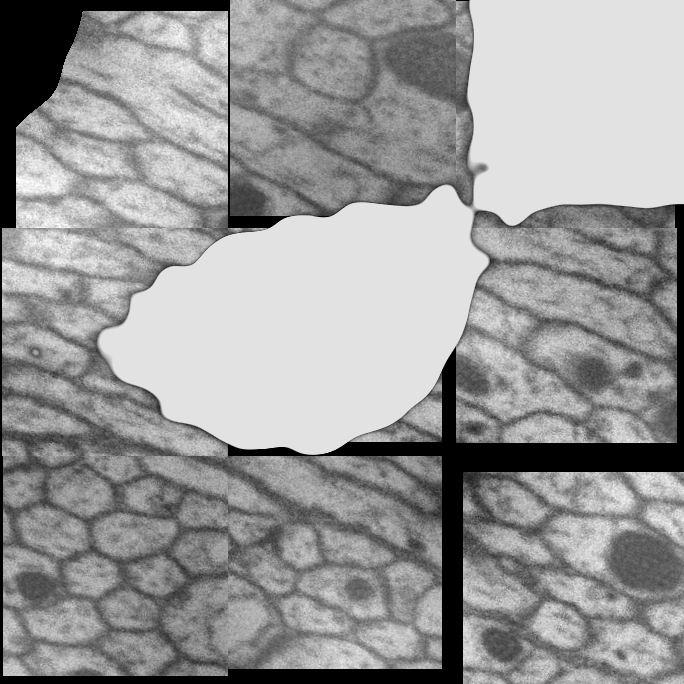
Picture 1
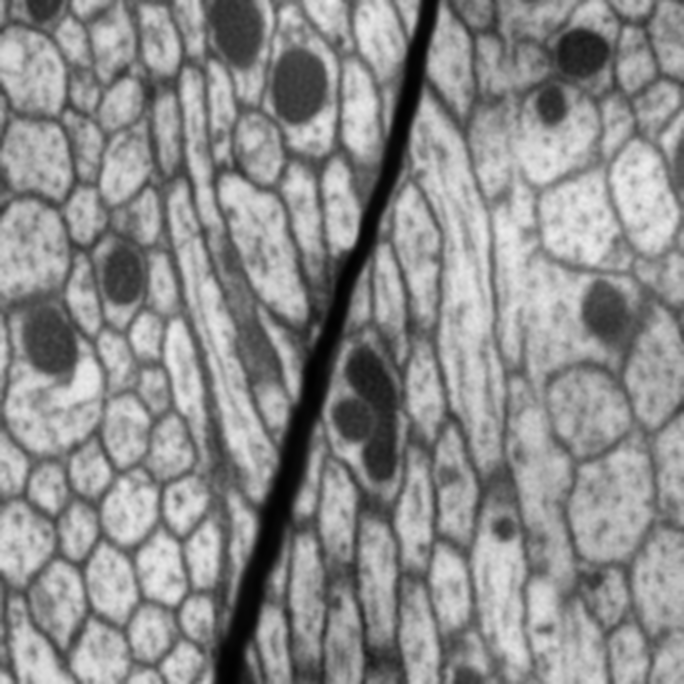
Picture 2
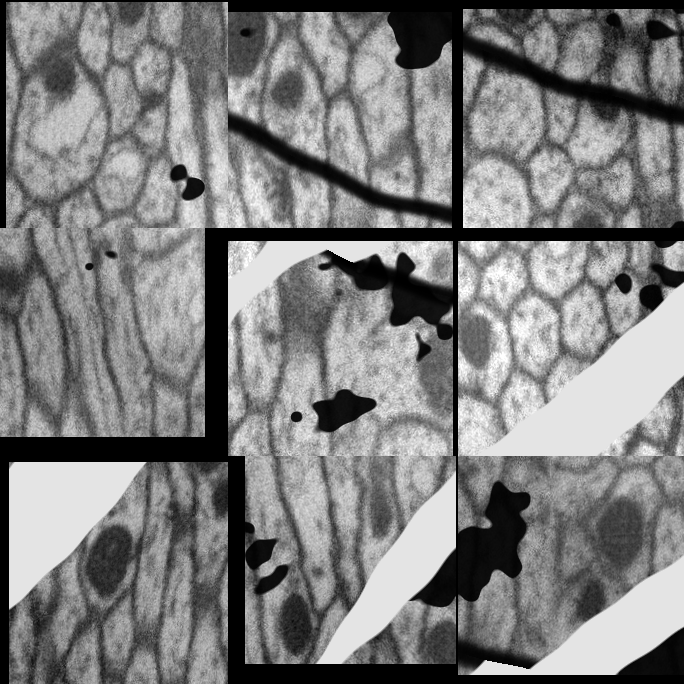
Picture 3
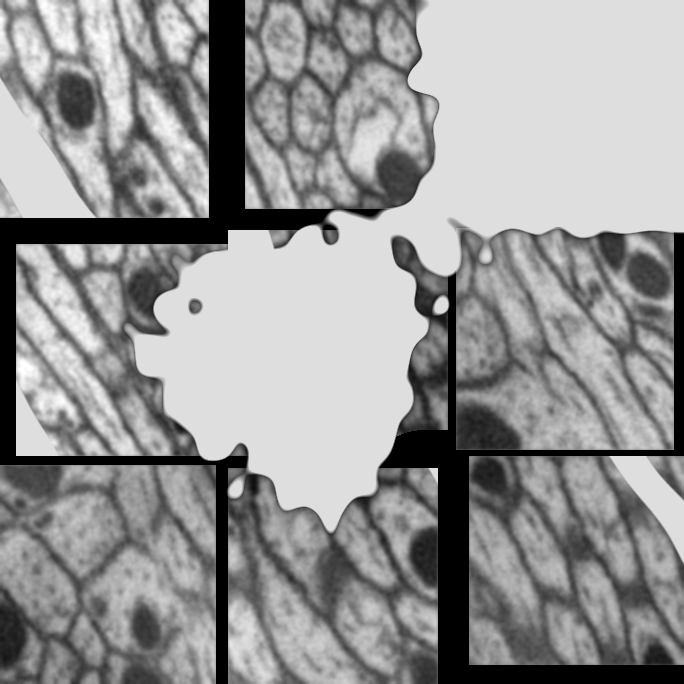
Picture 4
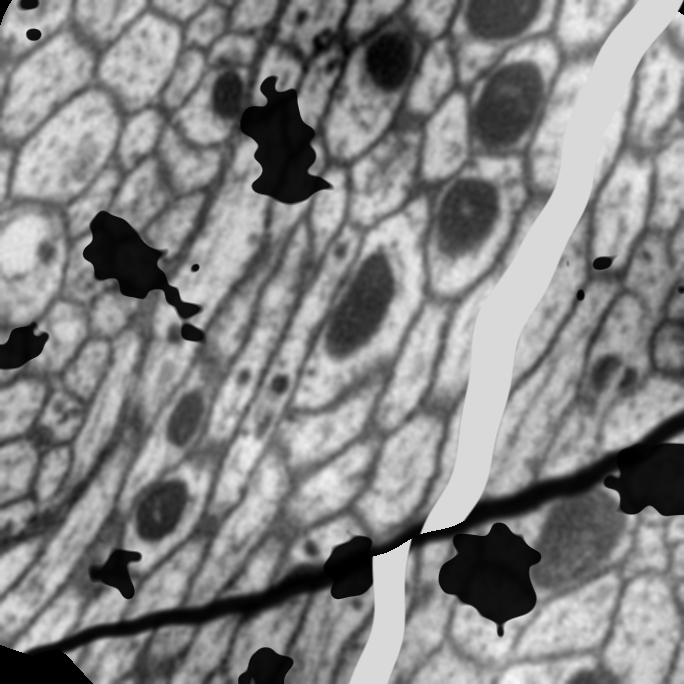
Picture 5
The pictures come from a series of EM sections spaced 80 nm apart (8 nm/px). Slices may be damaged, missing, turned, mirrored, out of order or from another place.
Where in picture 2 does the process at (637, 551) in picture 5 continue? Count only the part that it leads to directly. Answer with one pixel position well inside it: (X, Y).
(673, 280)

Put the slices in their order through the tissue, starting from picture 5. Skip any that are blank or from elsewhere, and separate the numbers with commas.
5, 1, 3, 4, 2

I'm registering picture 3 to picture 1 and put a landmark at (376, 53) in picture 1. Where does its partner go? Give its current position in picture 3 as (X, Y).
(438, 438)

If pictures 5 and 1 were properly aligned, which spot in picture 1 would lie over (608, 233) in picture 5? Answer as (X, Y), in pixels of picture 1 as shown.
(664, 302)

